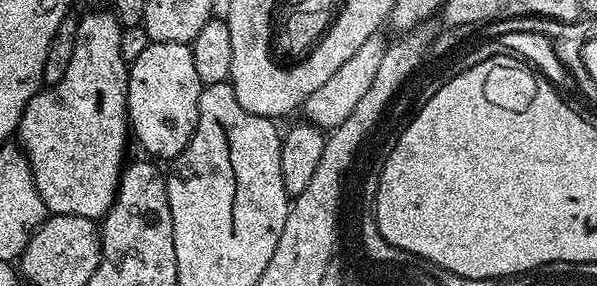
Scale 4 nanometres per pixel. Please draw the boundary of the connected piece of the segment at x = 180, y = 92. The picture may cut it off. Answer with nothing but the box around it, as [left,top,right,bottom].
[127,42,202,161]

